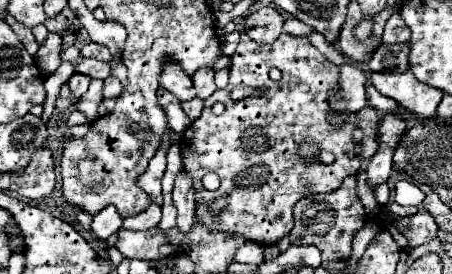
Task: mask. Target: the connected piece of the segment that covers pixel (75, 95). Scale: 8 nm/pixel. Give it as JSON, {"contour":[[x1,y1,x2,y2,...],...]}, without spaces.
{"contour":[[72,74,72,78,68,80,68,86,70,86,70,92,72,92,72,100,74,102,78,102,82,98,82,94,86,94,88,84,90,84,90,78,84,78,80,74]]}

